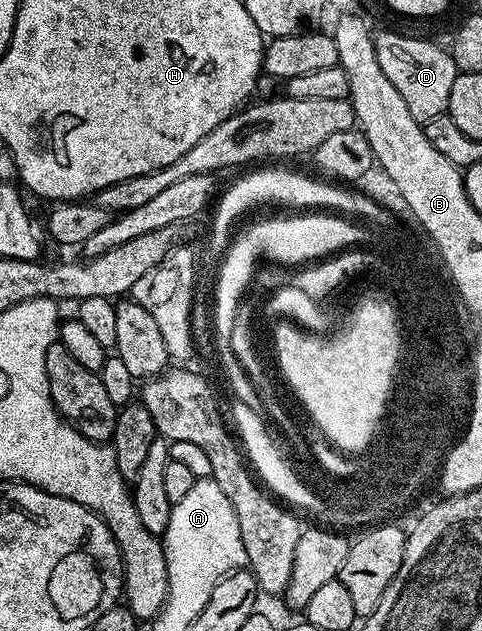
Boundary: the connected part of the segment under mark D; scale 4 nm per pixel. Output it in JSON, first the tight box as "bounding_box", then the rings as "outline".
{"bounding_box":[374,32,460,119],"outline":[[[380,32],[375,36],[374,46],[384,75],[388,75],[388,79],[392,79],[392,87],[404,95],[404,103],[408,103],[408,111],[412,111],[414,117],[425,119],[446,112],[448,95],[452,95],[452,83],[460,72],[449,48],[441,49],[422,37]]]}

